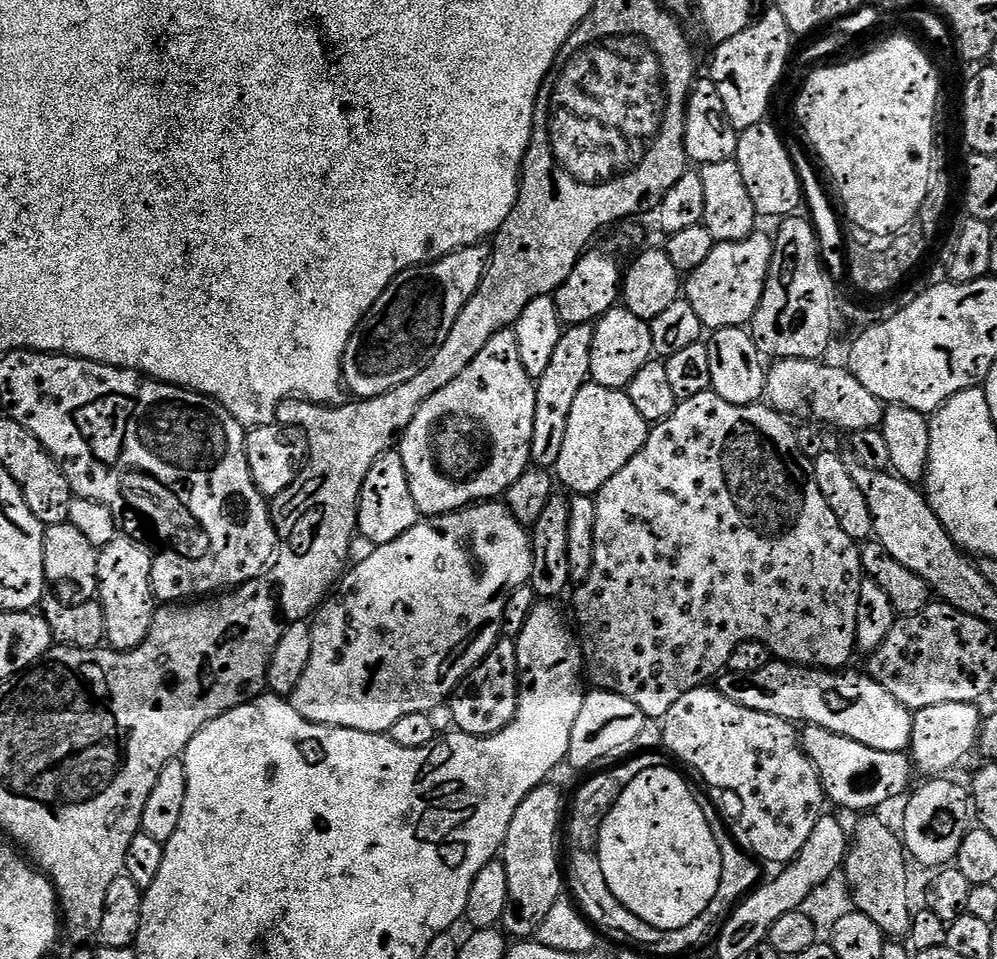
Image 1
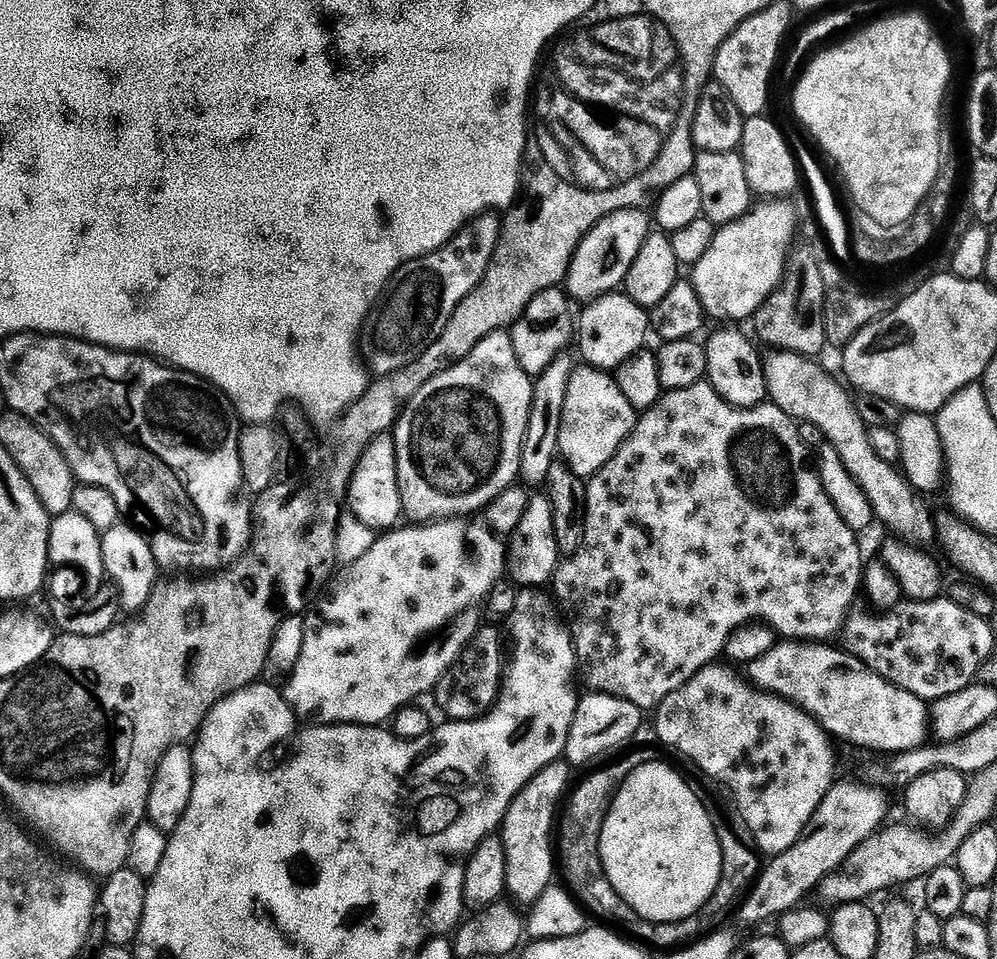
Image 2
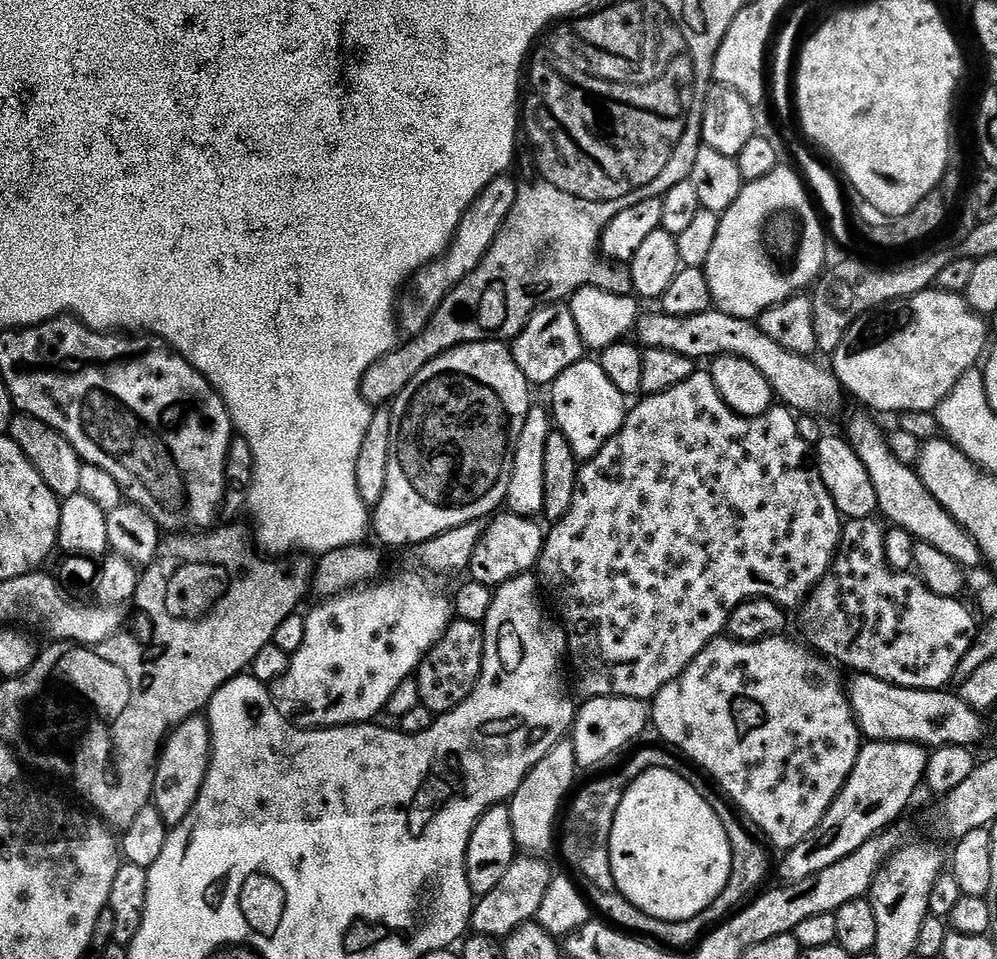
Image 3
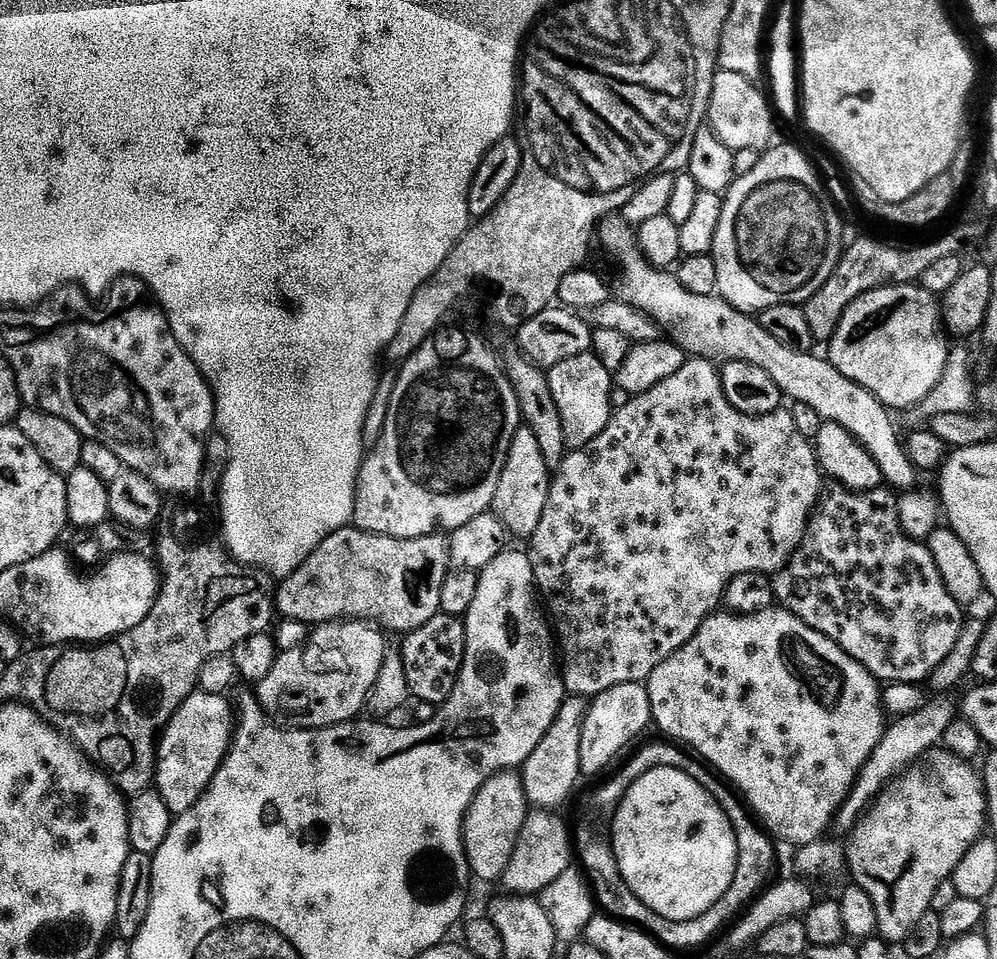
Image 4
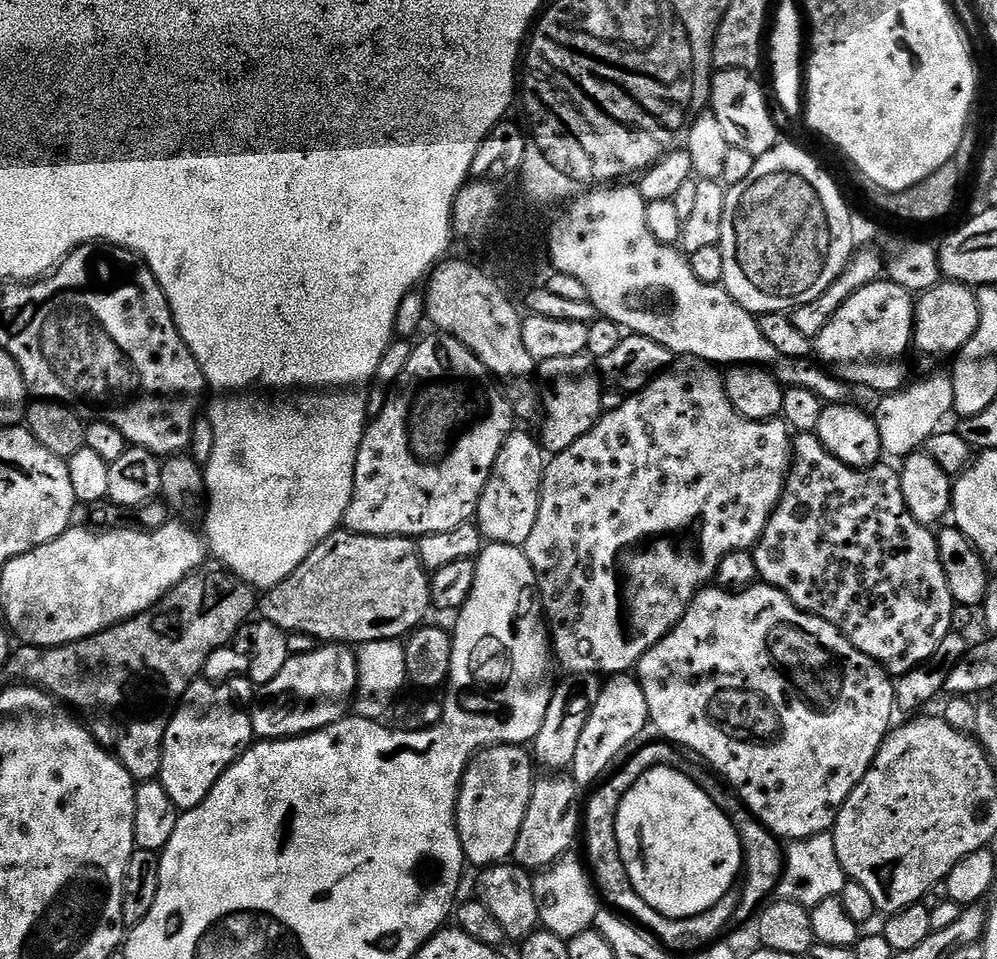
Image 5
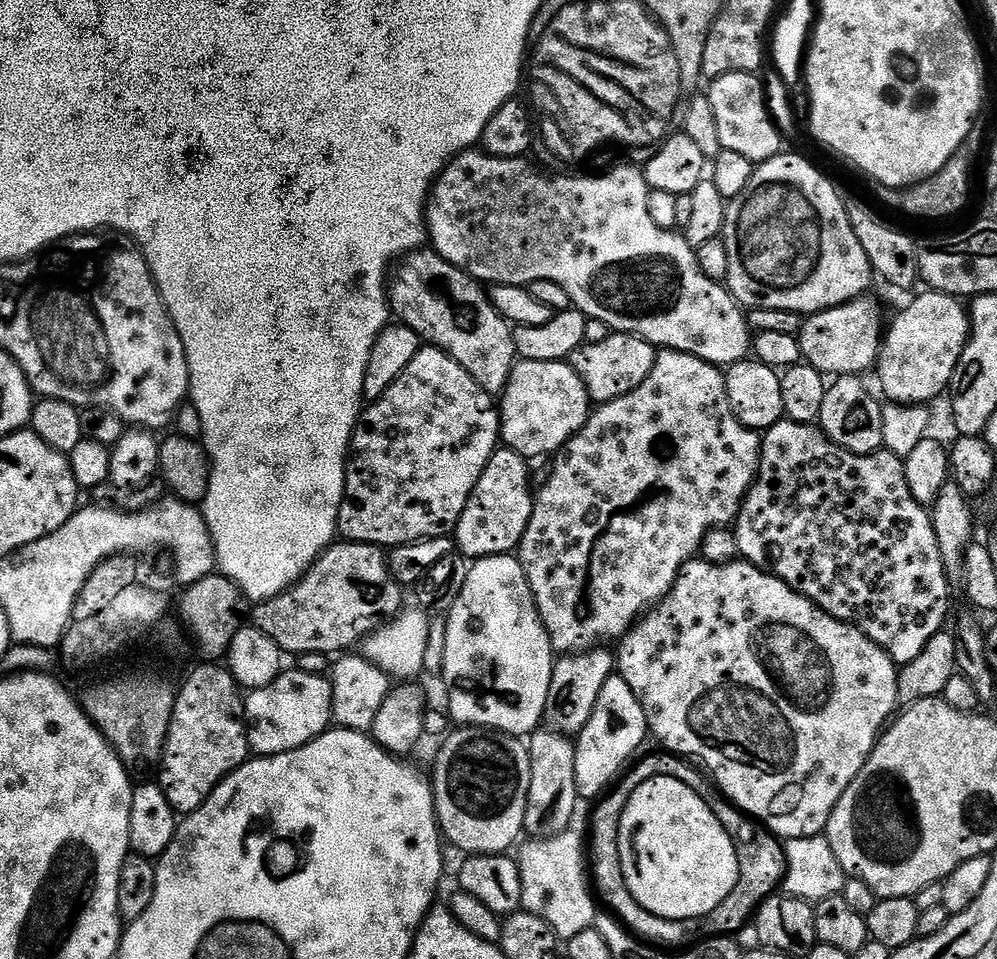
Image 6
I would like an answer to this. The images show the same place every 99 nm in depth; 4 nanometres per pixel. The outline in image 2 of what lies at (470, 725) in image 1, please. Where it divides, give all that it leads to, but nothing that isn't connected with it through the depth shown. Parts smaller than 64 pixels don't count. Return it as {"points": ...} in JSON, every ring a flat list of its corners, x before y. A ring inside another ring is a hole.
{"points":[[488,626,481,627,476,636,472,639,472,643,464,649,464,655,456,661,454,667,449,671,448,675,441,678,439,684,434,689,437,698,437,704,442,706,452,720,476,720,487,712,497,698,500,697,502,687,502,677,506,672,506,656,500,653,500,636,494,629]]}

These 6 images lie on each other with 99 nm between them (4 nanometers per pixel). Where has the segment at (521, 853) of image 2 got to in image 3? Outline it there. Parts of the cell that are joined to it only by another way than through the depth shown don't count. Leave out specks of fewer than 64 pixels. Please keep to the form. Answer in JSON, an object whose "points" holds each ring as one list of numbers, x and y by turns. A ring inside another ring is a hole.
{"points":[[561,742,554,746,554,750,550,750,550,754,546,754,546,758,542,758,542,762,538,762,538,766,534,766,534,770,530,770,530,774,526,774,522,786,518,786,516,793,510,797,517,849,528,854,544,854,551,844,553,847,558,821,573,791,572,783,576,780,576,772,578,773,578,765,574,746,570,742]]}

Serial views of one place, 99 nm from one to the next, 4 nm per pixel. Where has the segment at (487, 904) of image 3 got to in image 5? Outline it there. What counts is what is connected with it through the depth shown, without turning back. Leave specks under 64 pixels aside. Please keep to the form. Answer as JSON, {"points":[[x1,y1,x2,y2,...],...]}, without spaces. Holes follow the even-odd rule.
{"points":[[548,774,545,780,537,779,532,786,530,806,526,818,522,818,522,830,518,830,518,842,512,856,515,863,525,870,551,868,572,843,577,843,582,828,581,789,568,774]]}

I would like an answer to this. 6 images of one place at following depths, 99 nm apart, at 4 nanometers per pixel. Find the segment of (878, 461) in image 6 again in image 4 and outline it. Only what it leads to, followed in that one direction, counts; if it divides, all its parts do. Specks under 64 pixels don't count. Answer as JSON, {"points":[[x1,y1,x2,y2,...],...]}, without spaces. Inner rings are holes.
{"points":[[836,486,833,489,829,496,827,493,819,501,812,519,808,522,803,545,795,549,794,555,787,561,786,566,775,573,774,579,771,581,775,599,787,611,794,613,802,622,806,622,806,626,818,630,818,634,826,634,826,638,830,638,835,644,842,646,842,650,846,650,846,654,850,654,850,658,854,658,862,666,866,666,866,670,870,670,870,674,877,680,887,682,889,685,923,685,932,675,932,671,940,665,942,658,946,658,946,654,950,654,954,642,958,642,958,634,966,623,966,617,960,613,963,612,962,605,954,602,954,598,950,598,950,594,942,582,942,574,938,574,938,566,934,562,927,543,914,540,901,531,900,504,898,499,896,500,897,493,891,487,881,486,869,492,853,492,843,486]]}

